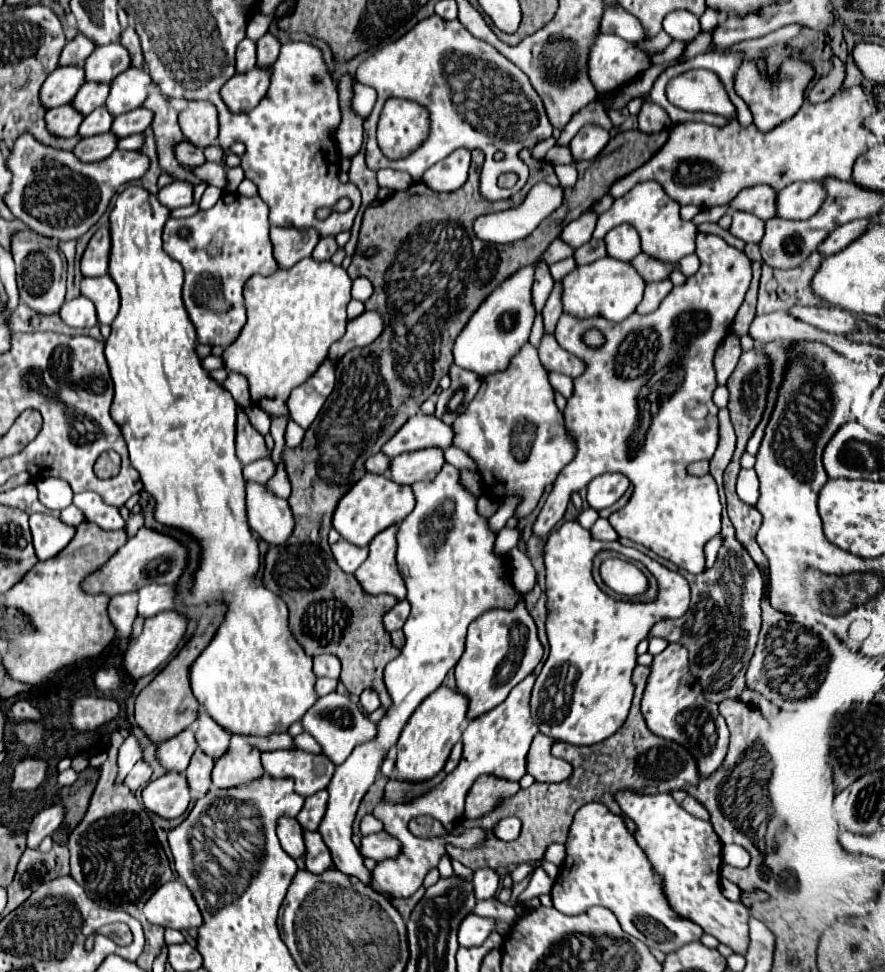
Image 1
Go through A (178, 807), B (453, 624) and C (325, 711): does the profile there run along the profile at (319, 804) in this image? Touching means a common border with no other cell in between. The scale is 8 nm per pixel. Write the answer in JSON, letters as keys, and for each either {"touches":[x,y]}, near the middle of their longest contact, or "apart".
{"A":"apart","B":{"touches":[325,809]},"C":"apart"}

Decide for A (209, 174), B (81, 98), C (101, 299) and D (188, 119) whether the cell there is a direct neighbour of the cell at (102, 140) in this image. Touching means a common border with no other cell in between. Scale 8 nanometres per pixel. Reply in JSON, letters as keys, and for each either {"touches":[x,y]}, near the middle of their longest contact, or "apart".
{"A":"apart","B":"apart","C":"apart","D":"apart"}

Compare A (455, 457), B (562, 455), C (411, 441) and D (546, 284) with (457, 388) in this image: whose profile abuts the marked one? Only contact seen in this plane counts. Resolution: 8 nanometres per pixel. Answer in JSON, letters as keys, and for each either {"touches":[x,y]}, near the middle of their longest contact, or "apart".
{"A":"apart","B":{"touches":[469,402]},"C":{"touches":[441,420]},"D":"apart"}

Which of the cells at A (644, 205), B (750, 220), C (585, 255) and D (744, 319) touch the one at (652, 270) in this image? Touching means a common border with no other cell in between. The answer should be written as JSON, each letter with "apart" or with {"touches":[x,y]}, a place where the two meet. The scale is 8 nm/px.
{"A":{"touches":[655,258]},"B":"apart","C":"apart","D":"apart"}

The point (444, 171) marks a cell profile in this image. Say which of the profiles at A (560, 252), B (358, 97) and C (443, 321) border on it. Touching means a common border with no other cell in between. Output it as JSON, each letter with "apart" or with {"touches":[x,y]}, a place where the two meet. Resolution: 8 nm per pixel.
{"A":"apart","B":"apart","C":{"touches":[460,187]}}

